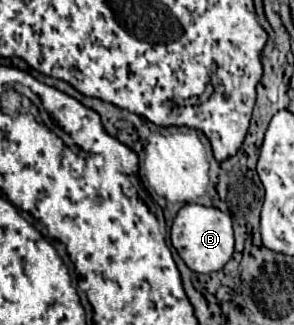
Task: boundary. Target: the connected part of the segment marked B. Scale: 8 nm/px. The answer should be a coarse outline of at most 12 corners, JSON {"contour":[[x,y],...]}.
{"contour":[[183,206],[171,244],[193,272],[217,272],[233,254],[231,218]]}

